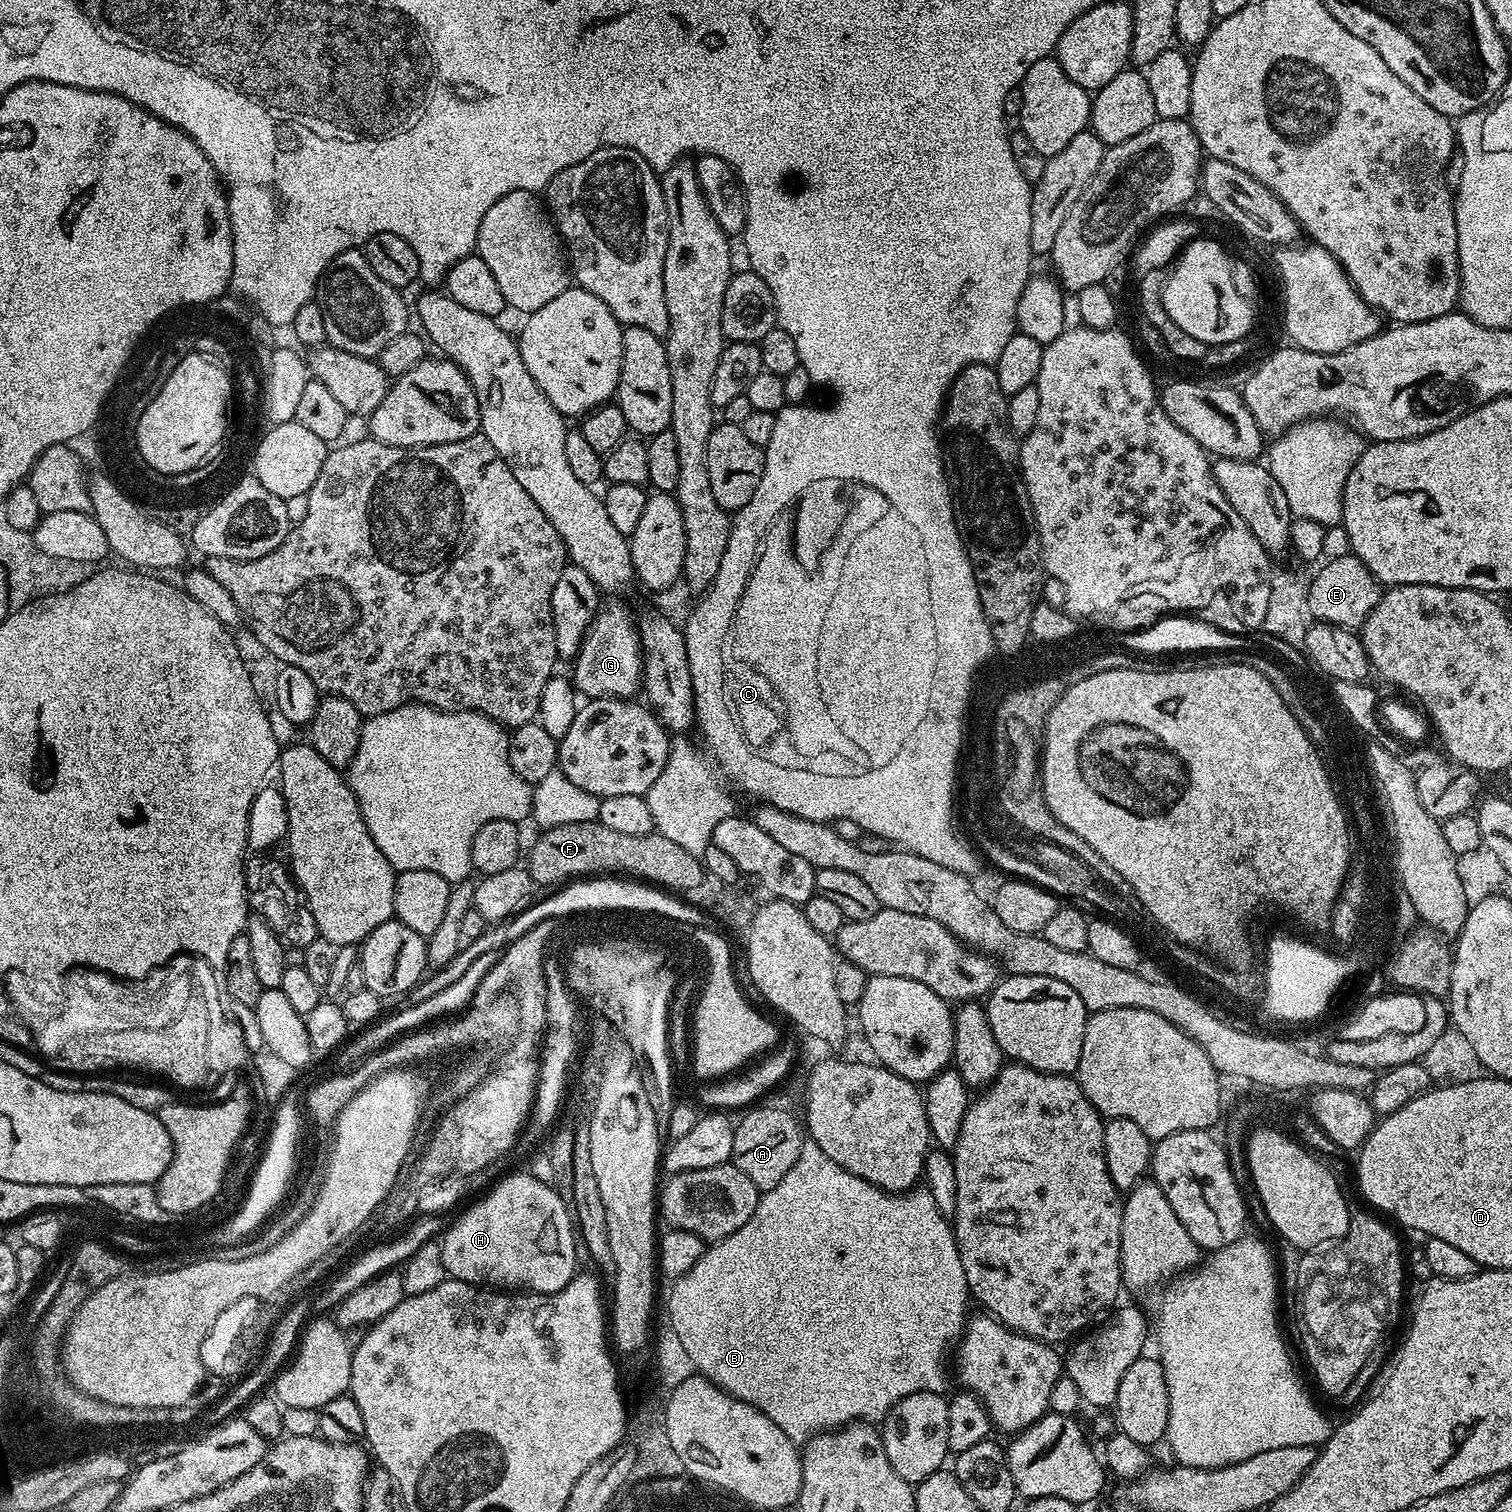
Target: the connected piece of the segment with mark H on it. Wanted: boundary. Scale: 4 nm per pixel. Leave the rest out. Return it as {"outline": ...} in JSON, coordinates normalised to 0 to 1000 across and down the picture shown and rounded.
{"outline":[[[341,775],[339,778],[333,776],[317,793],[302,808],[299,807],[293,815],[292,835],[298,846],[315,851],[323,850],[328,853],[341,853],[344,856],[358,854],[360,857],[372,853],[382,843],[382,817],[380,814],[380,804],[362,780],[356,780],[349,775]]]}

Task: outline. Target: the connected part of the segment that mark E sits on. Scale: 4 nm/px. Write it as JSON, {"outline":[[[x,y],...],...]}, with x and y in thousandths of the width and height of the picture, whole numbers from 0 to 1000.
{"outline":[[[894,366],[876,370],[873,374],[870,382],[865,384],[866,406],[868,411],[894,417],[901,416],[903,409],[906,409],[906,403],[909,403],[909,401],[911,401],[913,397],[913,384],[909,382],[909,380],[906,380],[906,377],[903,377],[899,369]]]}

